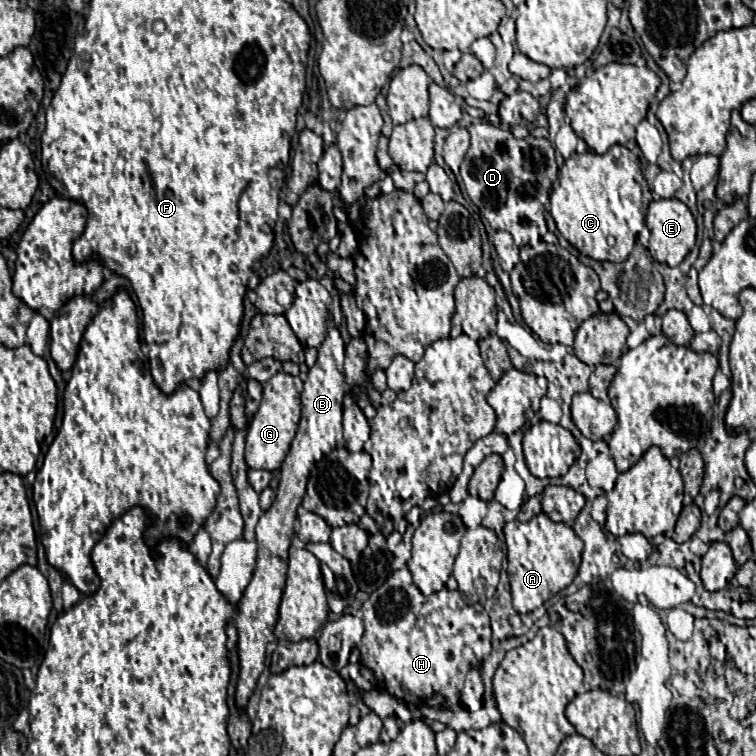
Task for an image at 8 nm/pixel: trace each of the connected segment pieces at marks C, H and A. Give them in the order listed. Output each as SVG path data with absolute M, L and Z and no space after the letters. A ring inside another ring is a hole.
M612 146L606 154L584 152L572 154L564 166L560 168L560 186L550 196L550 214L556 222L560 234L582 254L594 260L608 262L624 262L636 244L638 232L644 228L644 212L642 212L642 168L636 154L632 154L624 146ZM610 238L614 238L616 246L610 246Z
M408 568L396 570L362 606L364 612L364 636L360 642L362 664L370 668L378 680L378 688L386 690L390 696L402 702L424 702L434 692L446 698L446 708L456 710L460 704L460 690L464 686L464 676L472 664L480 664L490 652L490 618L483 606L466 606L460 592L440 590L432 596L424 596L414 584Z
M544 512L530 522L506 522L504 526L508 546L508 576L512 586L512 604L518 614L528 614L540 608L554 594L564 590L578 574L580 552L584 544L570 526L552 522Z

